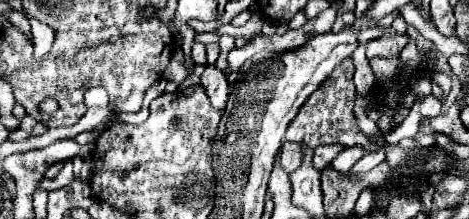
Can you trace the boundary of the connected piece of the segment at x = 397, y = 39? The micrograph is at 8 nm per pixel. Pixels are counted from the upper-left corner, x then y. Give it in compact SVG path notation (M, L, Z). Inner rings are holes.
M389 28L379 40L371 40L367 42L367 58L373 56L391 56L403 50L403 46L407 44L407 36L397 34L393 28Z

